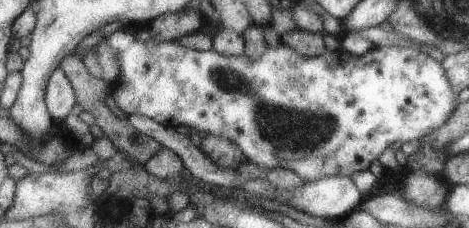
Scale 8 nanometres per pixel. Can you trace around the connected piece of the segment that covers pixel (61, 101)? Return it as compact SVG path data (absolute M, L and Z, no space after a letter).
M63 67L57 69L48 87L48 104L55 119L67 119L79 103L73 80Z

